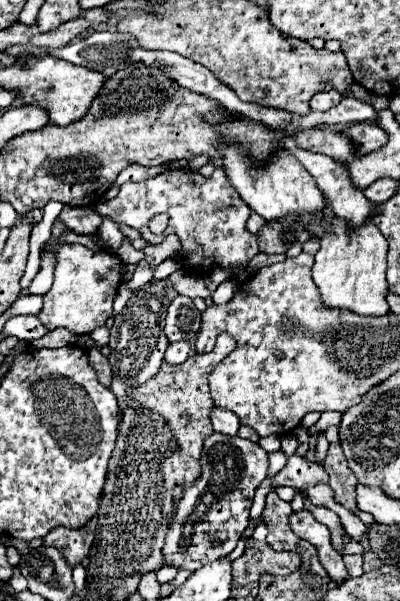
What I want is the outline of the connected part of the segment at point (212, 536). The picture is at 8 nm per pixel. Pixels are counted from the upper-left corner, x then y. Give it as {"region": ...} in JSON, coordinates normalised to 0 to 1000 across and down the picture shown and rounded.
{"region":[[[545,719],[525,722],[510,735],[510,752],[505,752],[505,792],[460,815],[445,849],[435,855],[435,865],[420,879],[415,905],[405,912],[415,938],[440,938],[460,948],[495,948],[575,922],[605,882],[620,875],[620,855],[625,855],[635,815],[665,792],[670,792],[670,752],[660,745],[650,745],[625,732],[605,732],[595,725],[565,729],[560,722],[545,722]]]}

